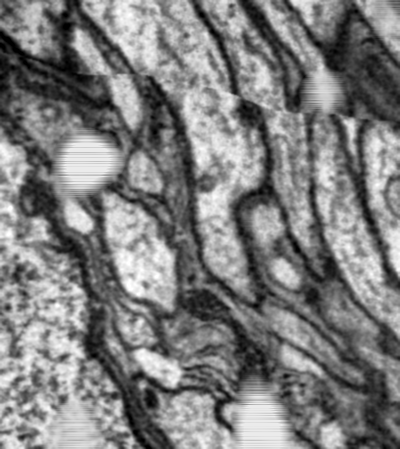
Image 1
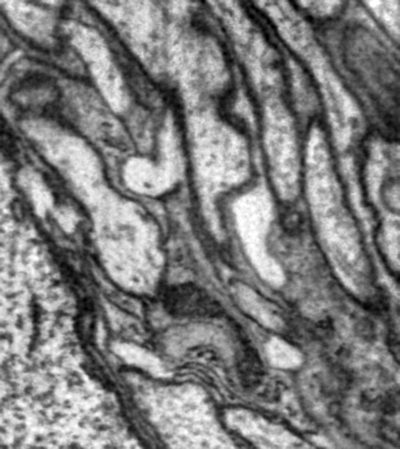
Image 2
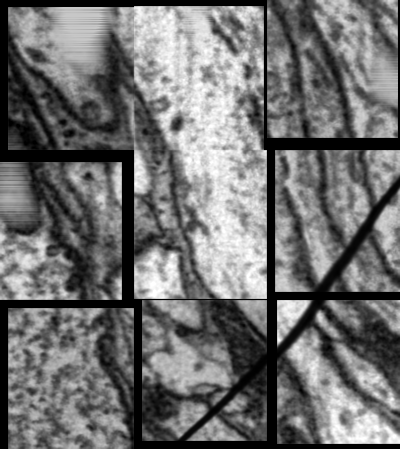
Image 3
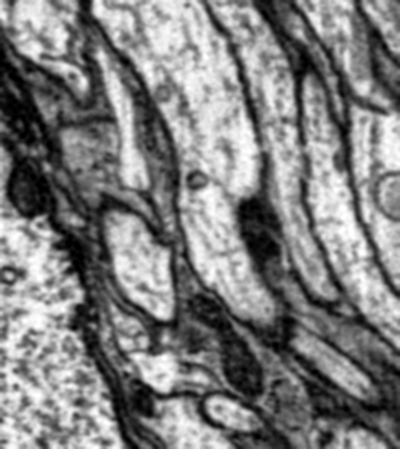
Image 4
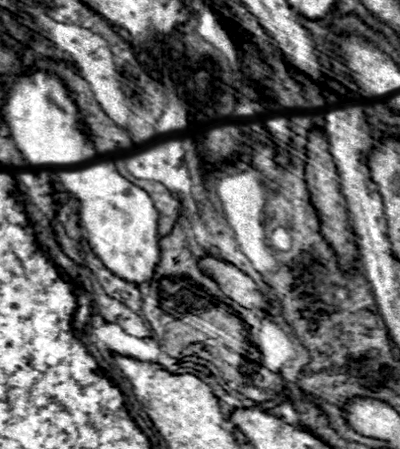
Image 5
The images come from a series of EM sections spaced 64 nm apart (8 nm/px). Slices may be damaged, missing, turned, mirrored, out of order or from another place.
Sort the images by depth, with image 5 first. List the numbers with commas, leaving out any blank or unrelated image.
5, 2, 1, 4, 3

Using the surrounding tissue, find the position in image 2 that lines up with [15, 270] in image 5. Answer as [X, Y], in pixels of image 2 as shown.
[16, 276]

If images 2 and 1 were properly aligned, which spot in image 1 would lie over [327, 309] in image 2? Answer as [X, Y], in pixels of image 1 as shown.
[335, 311]

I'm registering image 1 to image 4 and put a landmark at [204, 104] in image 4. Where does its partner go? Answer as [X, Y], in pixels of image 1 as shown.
[212, 106]

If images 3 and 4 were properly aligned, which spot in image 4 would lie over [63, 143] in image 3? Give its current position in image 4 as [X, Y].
[53, 135]

